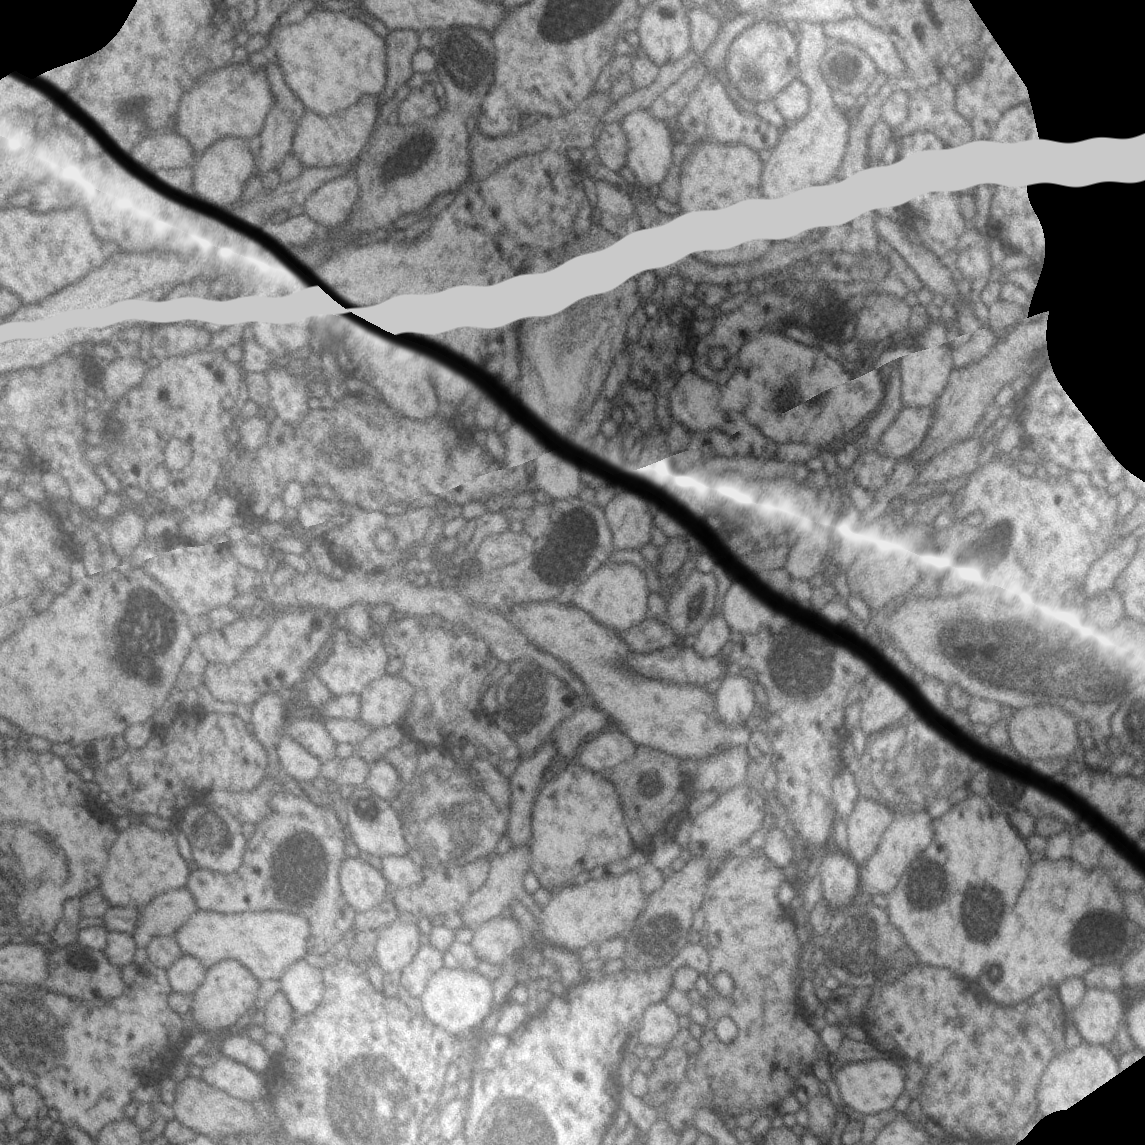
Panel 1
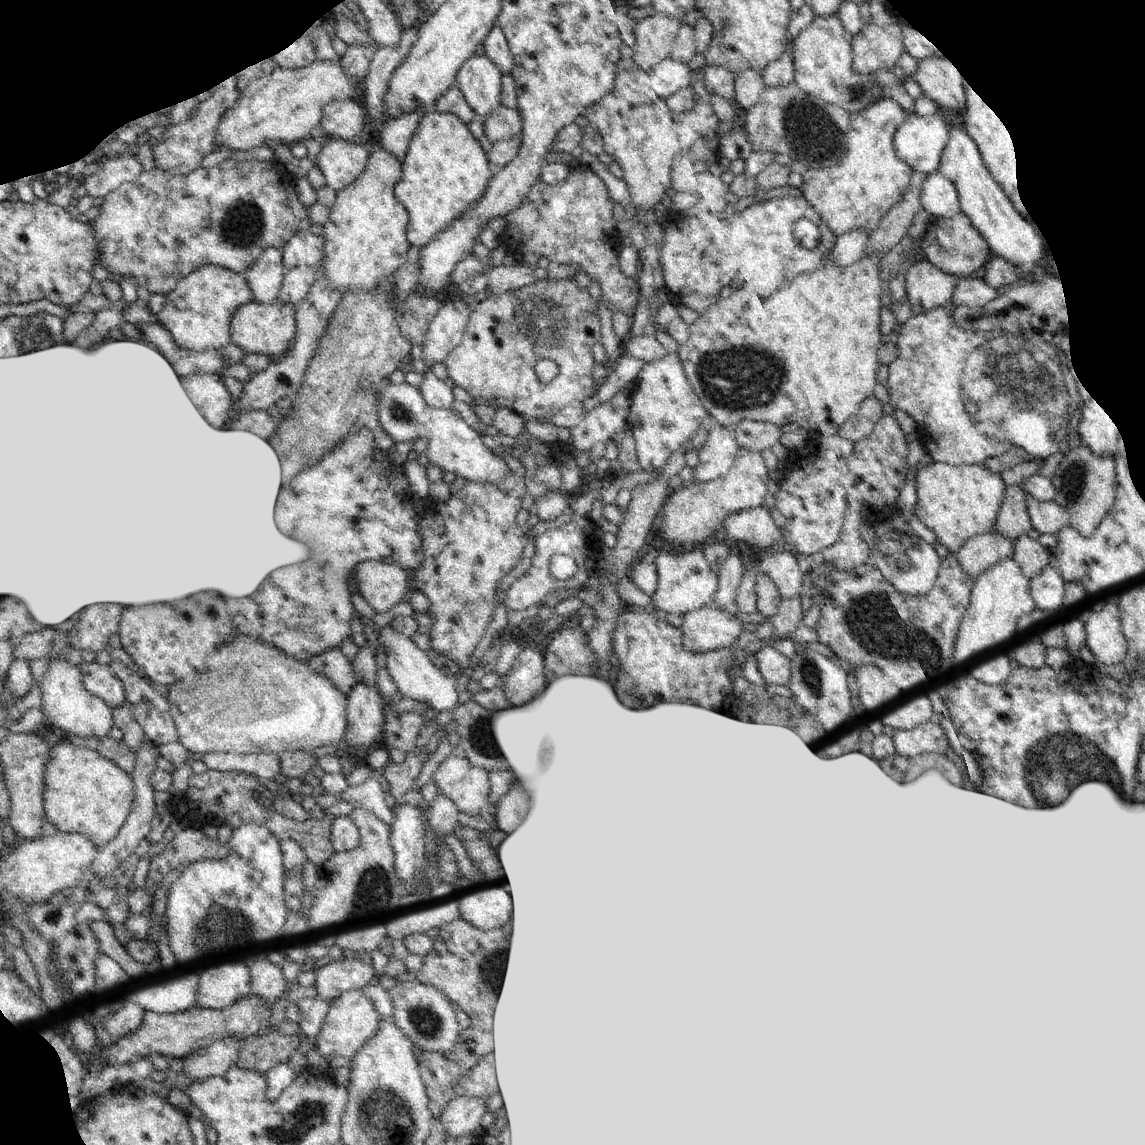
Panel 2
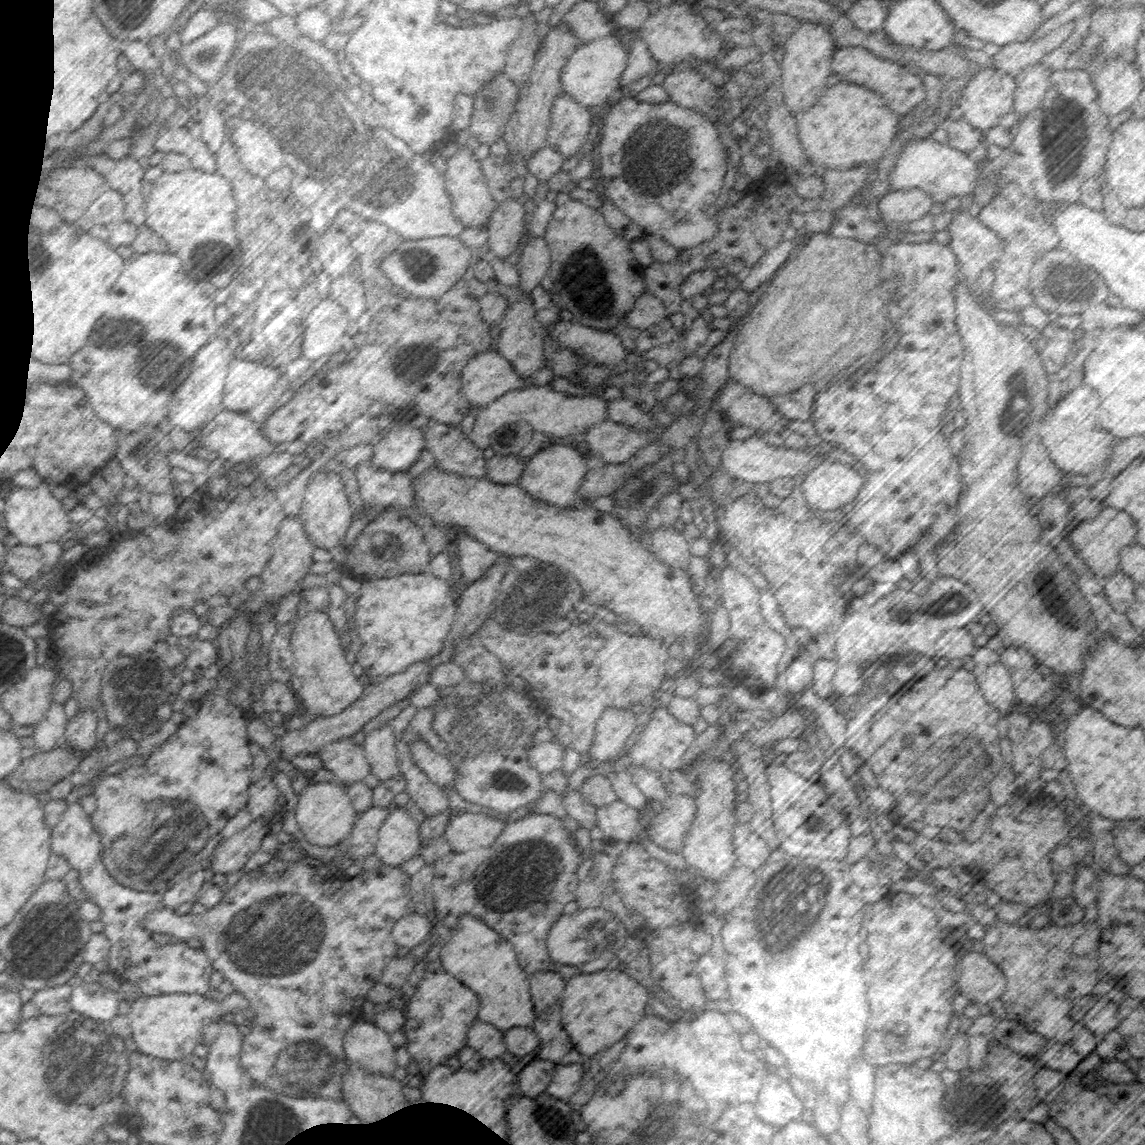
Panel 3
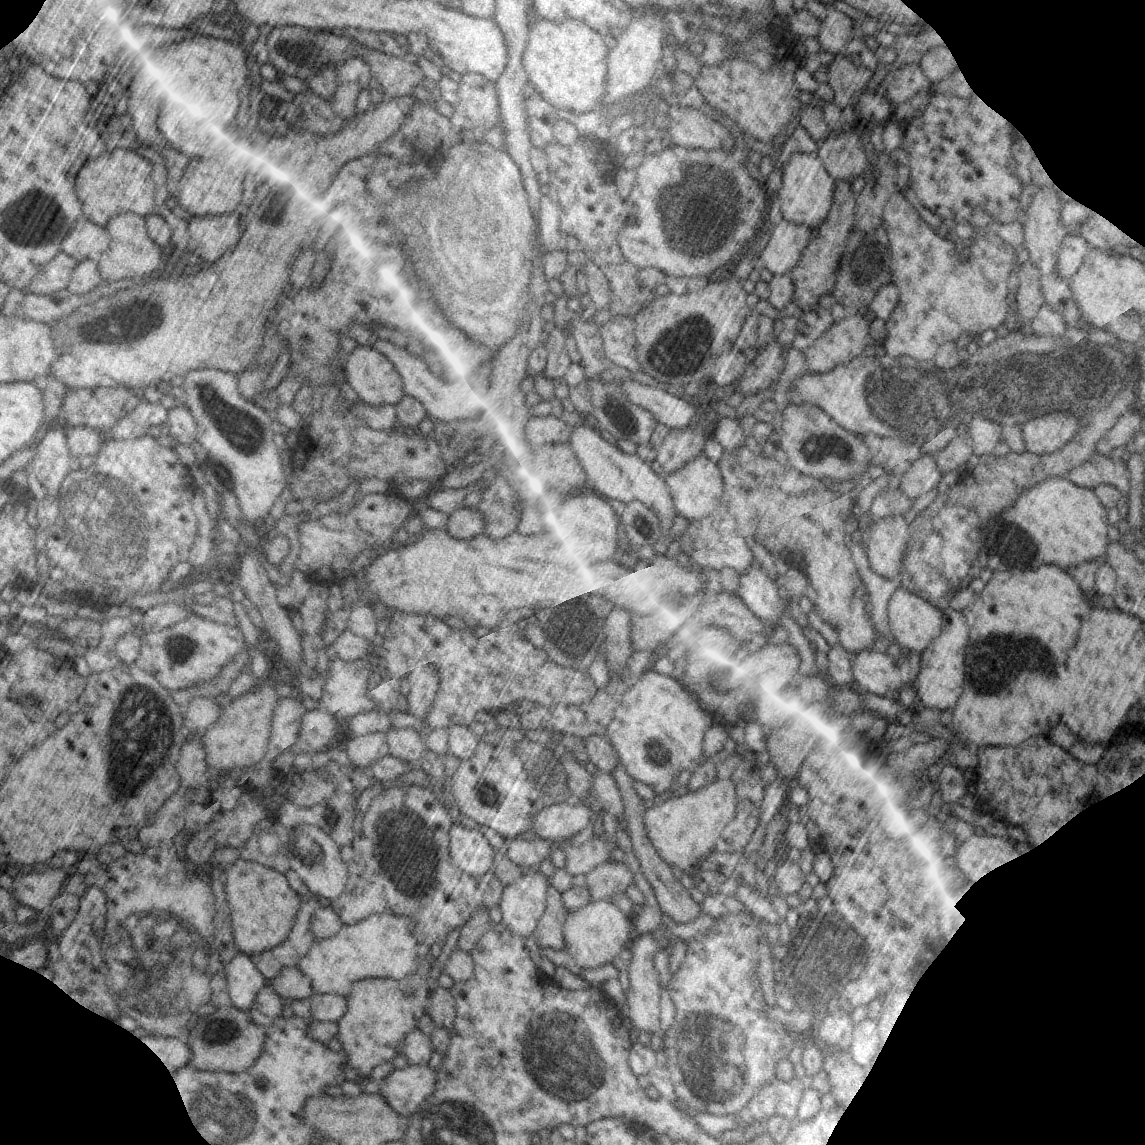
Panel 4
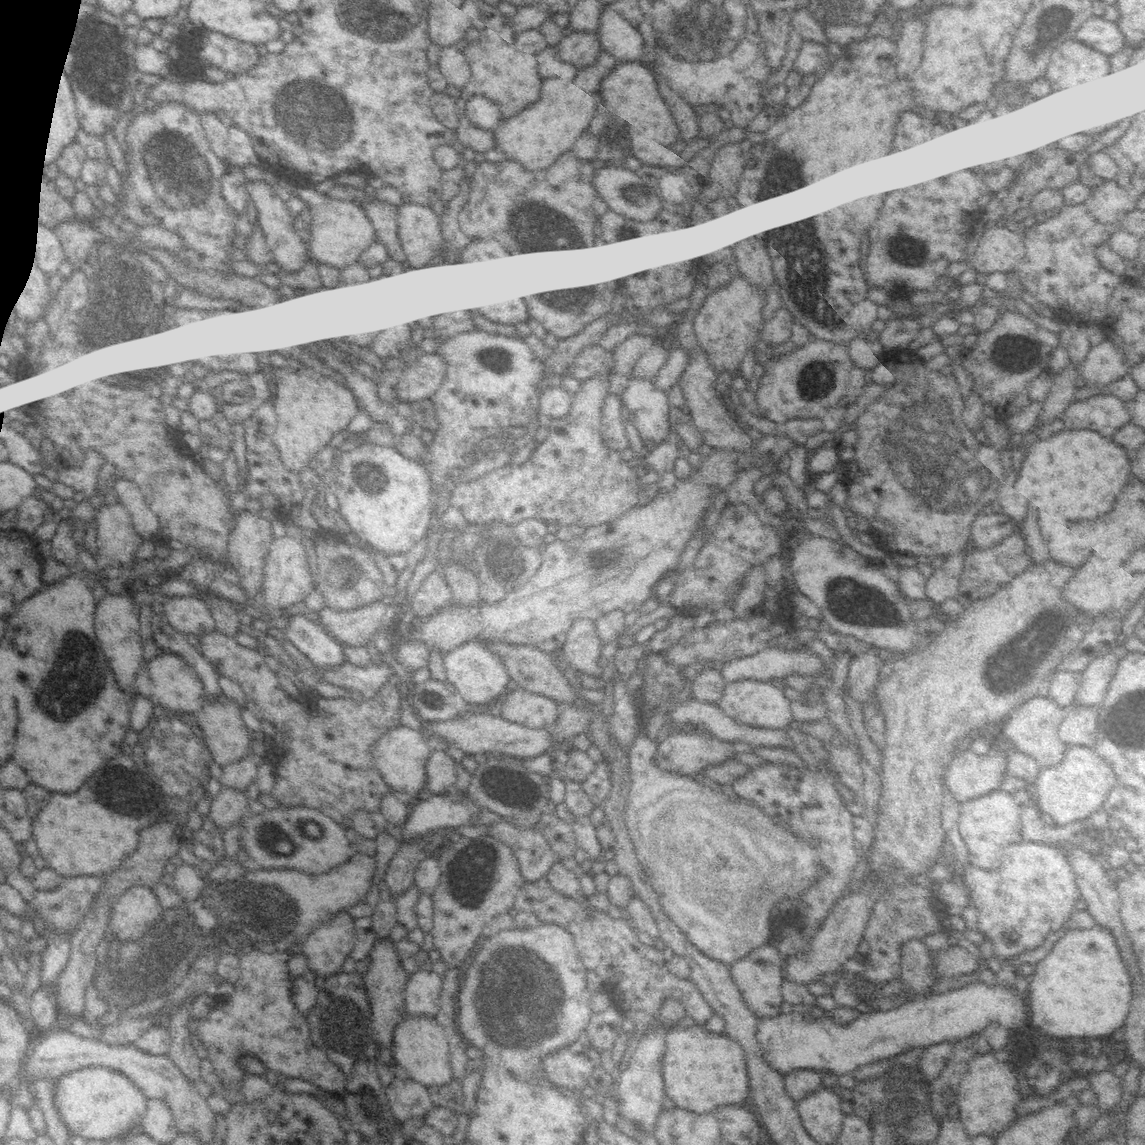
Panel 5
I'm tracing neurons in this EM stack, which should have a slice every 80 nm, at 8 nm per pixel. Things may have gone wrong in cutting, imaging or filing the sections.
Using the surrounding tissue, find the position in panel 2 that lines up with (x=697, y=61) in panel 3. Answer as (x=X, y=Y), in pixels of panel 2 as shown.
(x=120, y=957)

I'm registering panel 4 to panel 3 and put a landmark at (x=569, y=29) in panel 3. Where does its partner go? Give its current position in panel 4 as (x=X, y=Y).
(x=850, y=165)

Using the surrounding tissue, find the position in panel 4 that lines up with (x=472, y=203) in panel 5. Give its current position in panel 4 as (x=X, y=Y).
(x=457, y=910)

